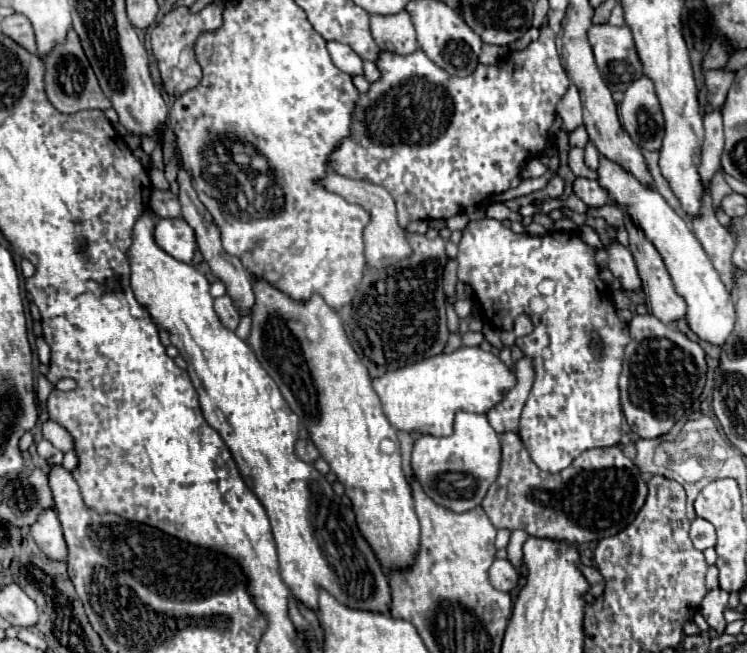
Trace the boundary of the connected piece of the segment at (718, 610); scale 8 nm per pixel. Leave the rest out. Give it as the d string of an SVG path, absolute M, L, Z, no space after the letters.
M718 587L709 591L705 599L701 601L701 615L707 619L711 629L715 629L717 633L723 633L727 625L723 619L723 609L727 607L727 599L729 599L729 593Z

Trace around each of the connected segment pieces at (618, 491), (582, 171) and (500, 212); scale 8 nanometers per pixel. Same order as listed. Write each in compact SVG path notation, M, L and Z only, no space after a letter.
M501 433L501 471L481 507L495 529L523 529L533 537L569 543L601 541L625 529L647 497L647 485L635 463L619 447L587 449L567 471L545 473L529 457L517 433Z
M571 149L569 151L569 167L577 177L589 177L589 179L597 179L597 171L591 171L585 167L583 163L583 149Z
M493 203L493 205L489 205L486 209L486 216L493 219L499 219L499 221L522 221L522 216L518 212L513 212L511 209L507 209L507 207L501 205L501 203Z

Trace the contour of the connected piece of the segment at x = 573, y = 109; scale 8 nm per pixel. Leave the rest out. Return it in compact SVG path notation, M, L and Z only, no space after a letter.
M571 85L567 89L567 93L559 99L557 103L557 115L563 119L563 129L567 133L575 131L579 125L583 125L583 117L581 117L581 99L579 99L579 91L575 85Z

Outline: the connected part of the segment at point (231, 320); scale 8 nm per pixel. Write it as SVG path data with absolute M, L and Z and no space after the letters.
M223 295L223 297L217 297L217 299L215 299L215 313L219 315L221 323L223 323L227 329L231 329L231 331L237 329L241 315L239 315L239 311L237 311L237 307L233 305L233 301L231 301L229 295Z

